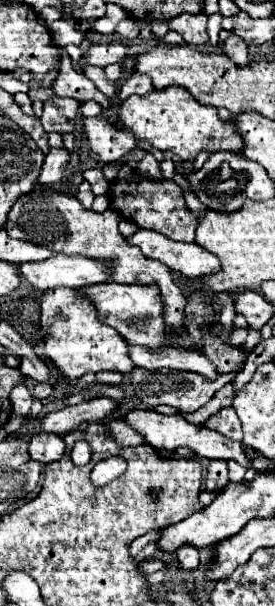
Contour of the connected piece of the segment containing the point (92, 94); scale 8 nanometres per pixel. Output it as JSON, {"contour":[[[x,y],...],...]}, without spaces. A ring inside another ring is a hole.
{"contour":[[[61,48],[61,72],[53,84],[53,90],[57,96],[71,96],[71,98],[77,98],[79,102],[95,100],[103,108],[109,106],[109,100],[95,88],[95,84],[89,78],[85,78],[83,74],[73,70],[67,48]]]}

